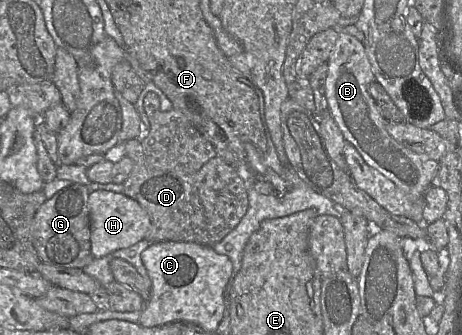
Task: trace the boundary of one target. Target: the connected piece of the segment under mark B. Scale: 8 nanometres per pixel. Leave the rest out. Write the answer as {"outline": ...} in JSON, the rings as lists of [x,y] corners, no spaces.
{"outline":[[[341,31],[329,57],[328,74],[323,88],[325,106],[345,140],[352,144],[367,165],[378,170],[398,188],[411,195],[424,195],[431,187],[438,161],[419,155],[397,142],[387,131],[387,120],[381,115],[368,86],[375,81],[363,42]]]}

